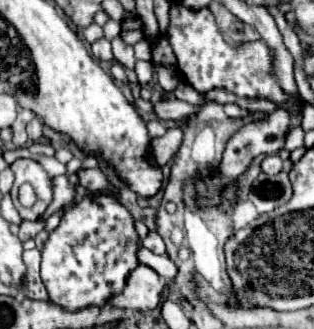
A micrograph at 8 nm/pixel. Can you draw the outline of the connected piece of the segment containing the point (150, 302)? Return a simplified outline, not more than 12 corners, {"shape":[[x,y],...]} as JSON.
{"shape":[[139,265],[125,291],[109,303],[125,311],[161,305],[163,289],[151,267]]}

